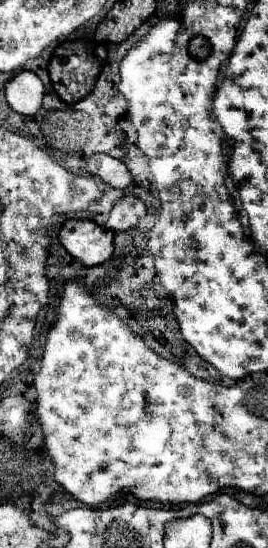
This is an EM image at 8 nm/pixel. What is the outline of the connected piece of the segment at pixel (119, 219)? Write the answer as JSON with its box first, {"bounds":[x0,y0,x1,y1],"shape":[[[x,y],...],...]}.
{"bounds":[105,194,145,230],"shape":[[[125,194],[111,210],[105,228],[109,230],[129,230],[135,228],[137,222],[145,216],[145,204],[135,194]]]}

